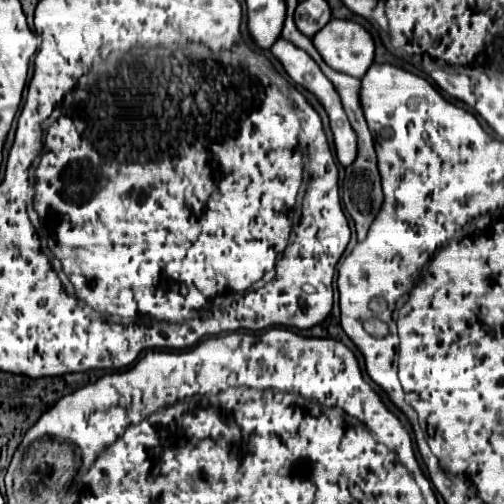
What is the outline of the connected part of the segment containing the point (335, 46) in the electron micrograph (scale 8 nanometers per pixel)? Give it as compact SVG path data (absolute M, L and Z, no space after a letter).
M332 19L312 39L324 61L340 73L364 77L374 63L374 39L360 23Z

